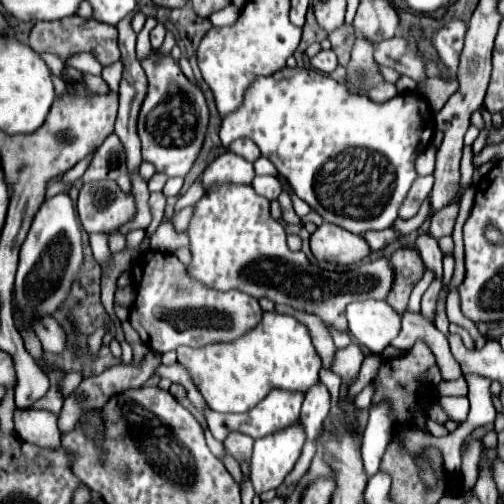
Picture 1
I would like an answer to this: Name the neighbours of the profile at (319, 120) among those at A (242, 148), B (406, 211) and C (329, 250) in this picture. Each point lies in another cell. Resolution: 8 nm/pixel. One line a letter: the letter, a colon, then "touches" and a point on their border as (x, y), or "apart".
A: touches (249, 139)
B: touches (406, 196)
C: touches (343, 227)

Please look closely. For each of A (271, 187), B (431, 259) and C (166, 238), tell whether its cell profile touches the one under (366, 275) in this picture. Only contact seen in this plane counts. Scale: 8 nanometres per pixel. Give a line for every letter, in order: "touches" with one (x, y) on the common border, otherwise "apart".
A: touches (259, 194)
B: apart
C: touches (188, 238)

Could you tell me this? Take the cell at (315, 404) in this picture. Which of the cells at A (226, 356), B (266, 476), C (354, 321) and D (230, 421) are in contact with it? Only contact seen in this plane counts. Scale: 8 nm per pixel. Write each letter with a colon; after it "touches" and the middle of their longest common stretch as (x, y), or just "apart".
A: touches (310, 387)
B: touches (303, 430)
C: apart
D: touches (300, 407)

